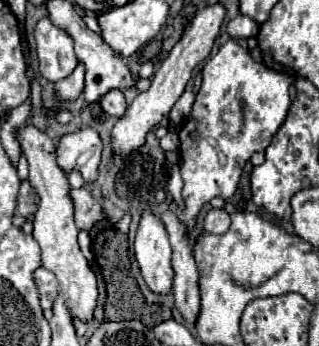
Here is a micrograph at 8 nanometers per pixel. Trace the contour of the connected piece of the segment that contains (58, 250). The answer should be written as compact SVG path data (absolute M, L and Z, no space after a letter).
M32 123L18 127L16 139L18 139L18 143L20 143L20 147L28 159L28 165L30 165L30 177L28 179L30 179L32 187L36 189L36 193L40 195L38 211L34 215L34 239L38 241L40 251L42 251L42 265L58 277L60 295L64 297L70 315L84 321L84 323L92 321L94 309L98 305L96 273L92 271L88 259L82 255L78 239L76 239L78 229L74 223L72 199L68 195L70 185L68 185L66 175L60 171L60 167L56 163L56 155L52 155L54 143L44 131L34 127Z

